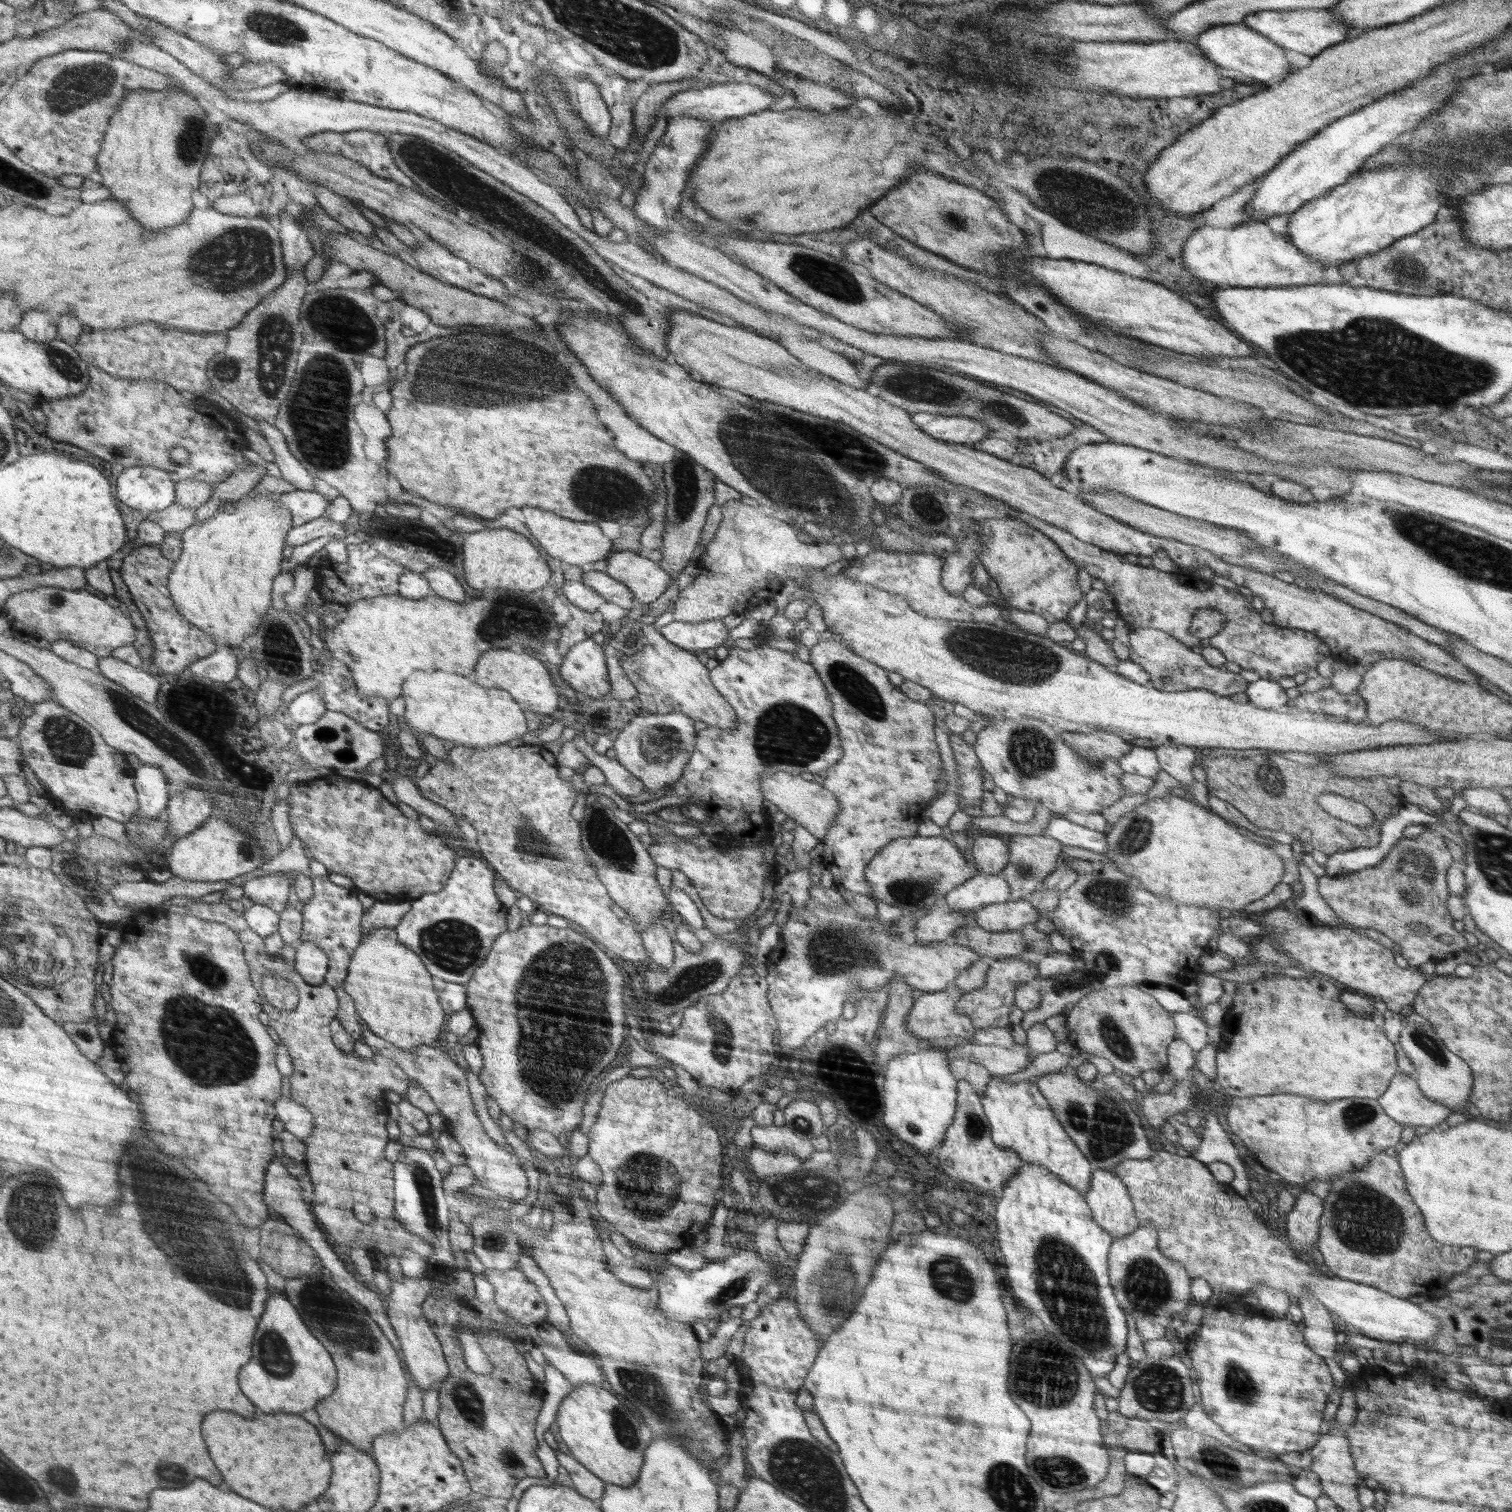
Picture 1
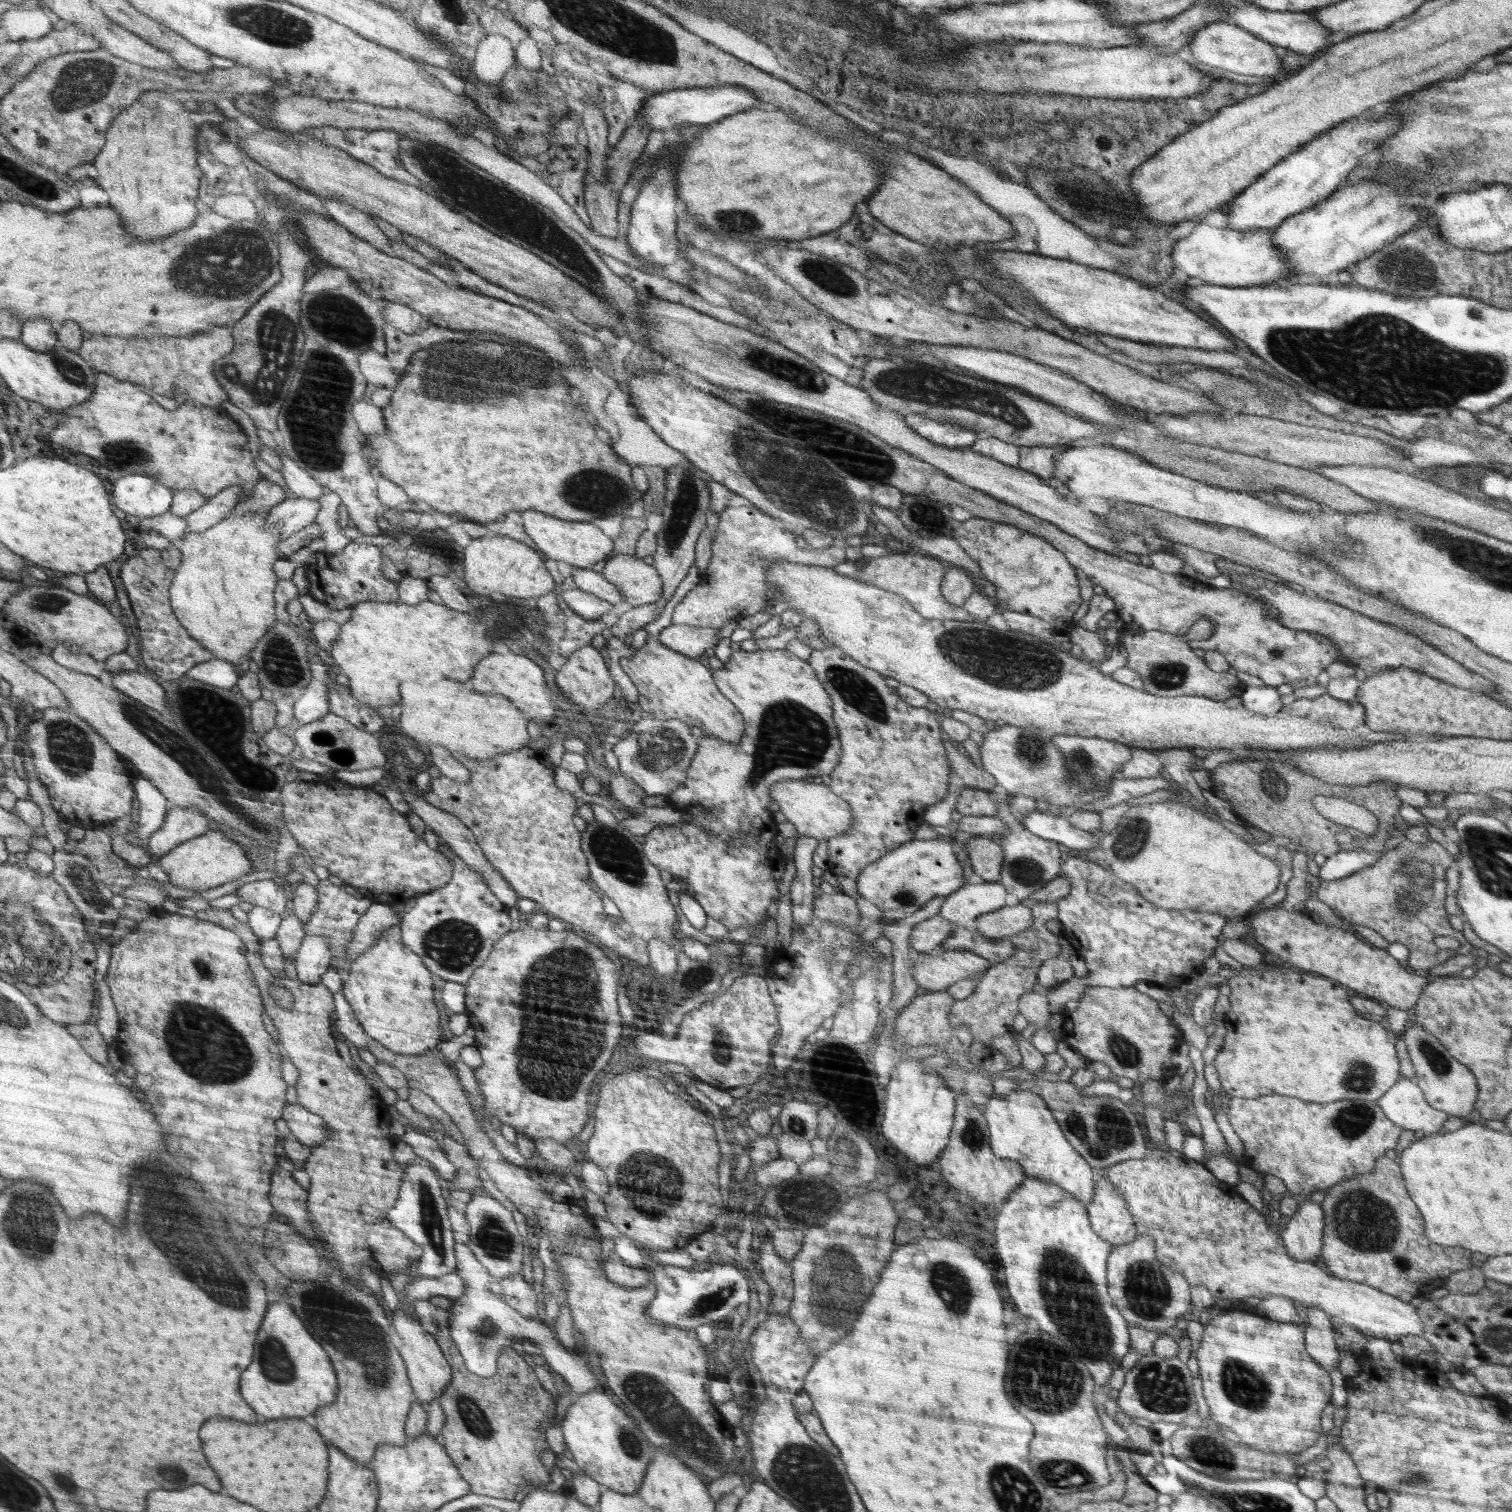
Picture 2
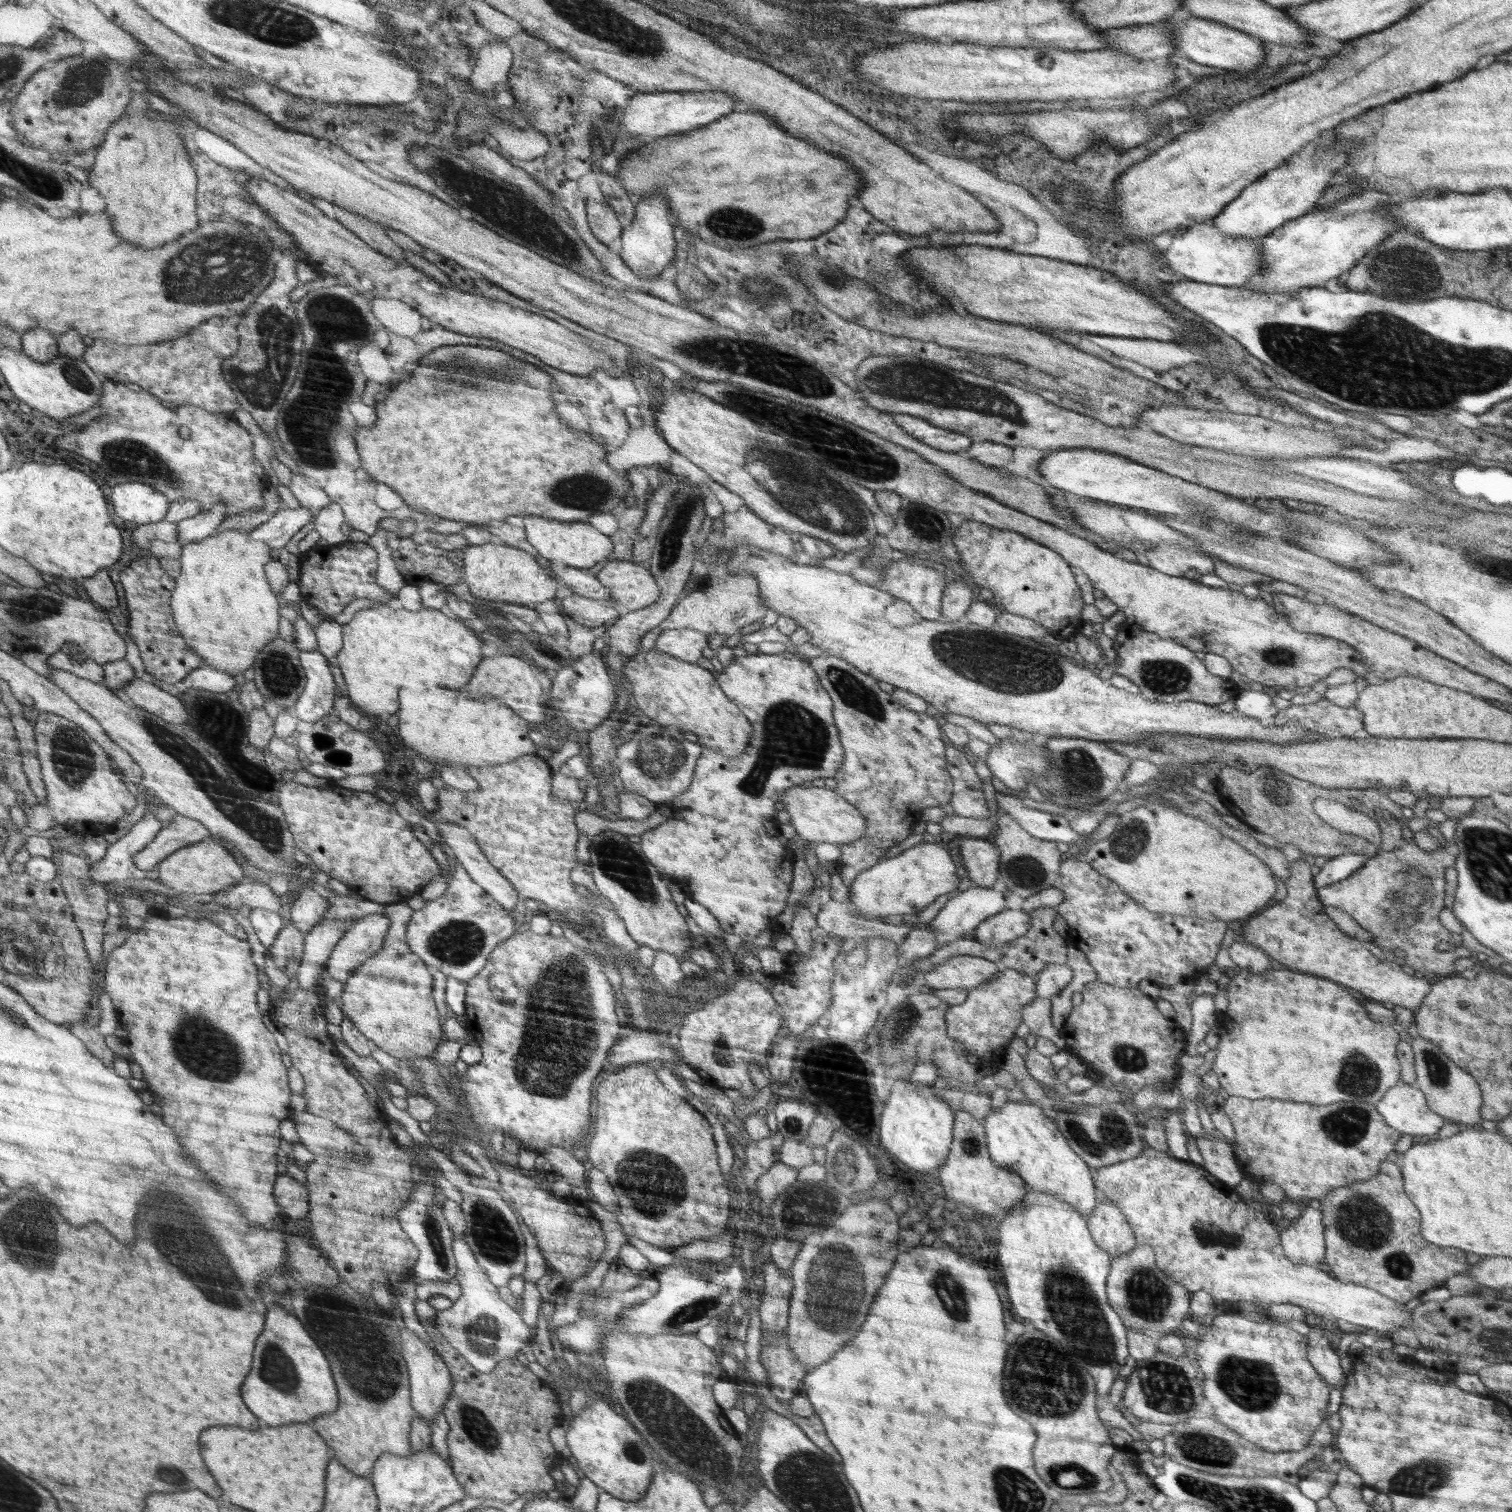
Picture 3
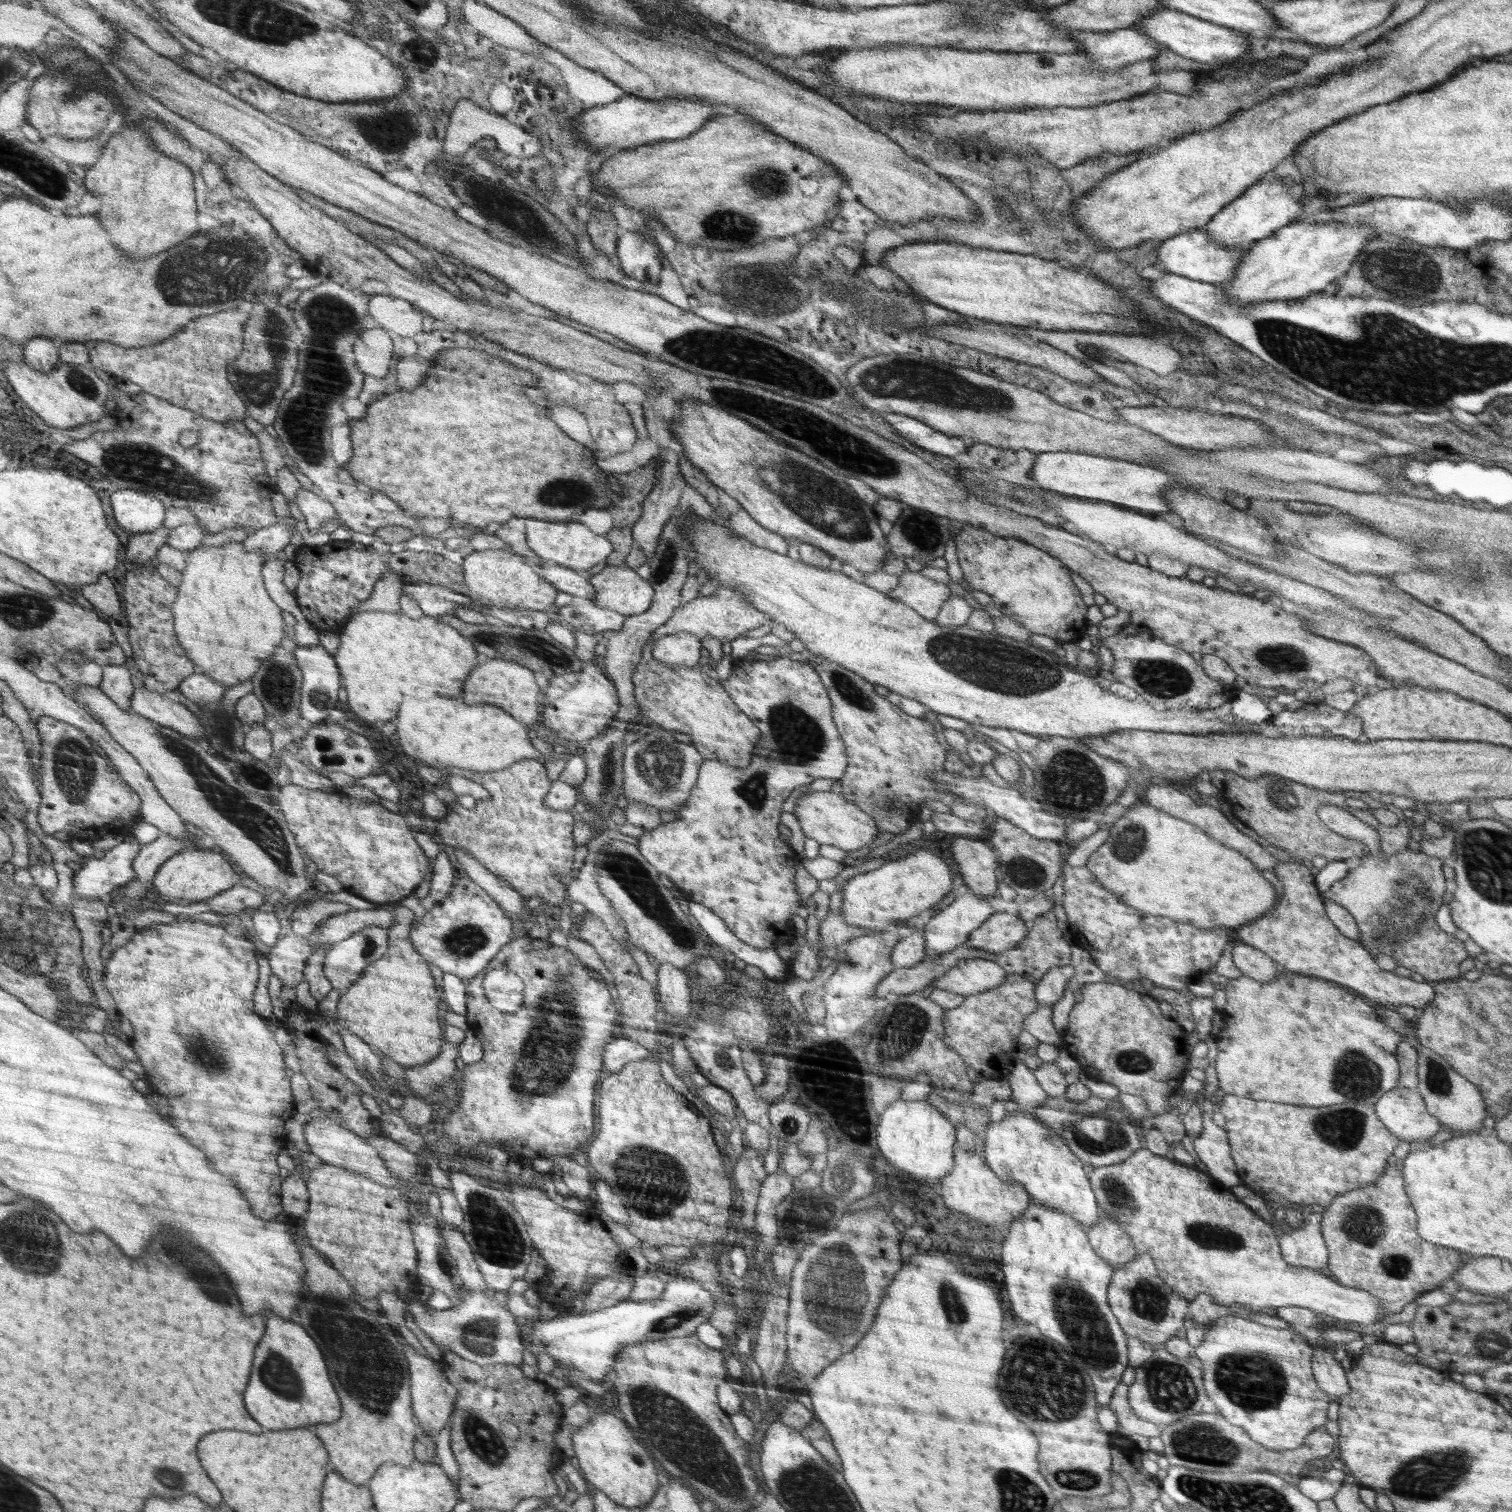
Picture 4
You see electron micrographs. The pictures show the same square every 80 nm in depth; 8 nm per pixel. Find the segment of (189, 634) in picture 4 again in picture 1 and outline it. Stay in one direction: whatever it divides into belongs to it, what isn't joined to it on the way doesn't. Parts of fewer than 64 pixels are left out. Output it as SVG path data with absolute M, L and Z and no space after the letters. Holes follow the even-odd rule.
M270 493L255 498L247 497L221 504L212 519L194 522L192 527L182 532L181 555L169 574L170 597L184 620L189 620L190 624L209 634L218 647L225 646L230 650L244 646L245 638L257 631L266 612L269 612L272 582L281 573L284 542L294 526L292 513L290 509L282 507L280 495Z

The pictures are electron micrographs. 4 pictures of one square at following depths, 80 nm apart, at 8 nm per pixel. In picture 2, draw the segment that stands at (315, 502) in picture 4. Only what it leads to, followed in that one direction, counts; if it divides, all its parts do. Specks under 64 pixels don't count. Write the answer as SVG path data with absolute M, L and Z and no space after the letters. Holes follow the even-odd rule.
M286 452L278 453L282 464L284 484L292 491L293 496L318 500L322 497L322 486L314 481L304 468L298 467Z

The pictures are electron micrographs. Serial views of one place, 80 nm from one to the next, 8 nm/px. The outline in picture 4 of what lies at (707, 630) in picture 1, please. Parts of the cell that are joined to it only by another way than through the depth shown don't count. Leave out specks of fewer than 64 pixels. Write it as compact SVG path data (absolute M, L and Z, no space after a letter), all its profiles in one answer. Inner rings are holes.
M677 632L659 638L652 648L654 660L669 666L693 668L700 666L703 661L700 649L702 639L688 632Z

